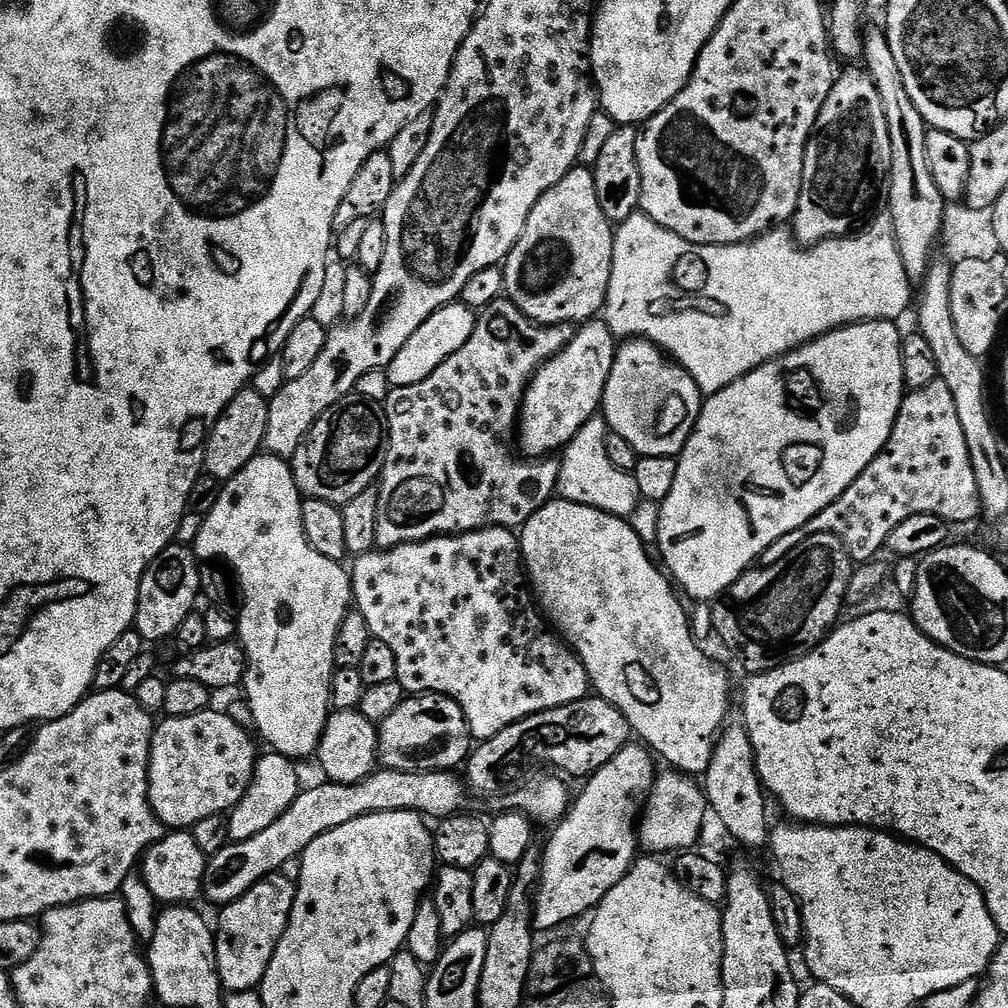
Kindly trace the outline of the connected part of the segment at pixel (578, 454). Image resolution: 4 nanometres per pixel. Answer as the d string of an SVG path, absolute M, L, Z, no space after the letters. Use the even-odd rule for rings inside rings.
M603 415L590 417L574 434L574 438L564 447L559 457L559 478L556 483L561 499L602 510L606 514L628 518L640 503L638 482L631 472L623 472L614 467L606 454L606 436L610 429Z

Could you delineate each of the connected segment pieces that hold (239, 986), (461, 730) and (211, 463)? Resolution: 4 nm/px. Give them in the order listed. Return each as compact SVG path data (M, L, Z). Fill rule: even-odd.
M273 874L219 909L220 921L214 924L216 969L225 993L250 992L264 983L274 950L288 925L288 915L292 913L295 897L295 883L291 879L288 881L284 874Z
M412 694L378 726L376 755L390 772L446 772L463 765L473 751L472 733L456 700L435 694Z
M250 386L238 393L232 401L222 410L222 414L214 422L204 449L203 471L207 475L221 482L234 478L246 462L261 455L266 438L266 426L268 425L269 401L262 398L262 394L255 392Z

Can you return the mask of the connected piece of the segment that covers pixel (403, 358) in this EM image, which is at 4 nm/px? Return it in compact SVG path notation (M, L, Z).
M459 302L445 304L430 318L426 318L426 322L422 322L422 326L418 326L418 330L410 334L406 346L402 346L402 350L398 350L398 354L394 354L394 358L388 364L386 371L389 385L392 388L414 386L430 378L430 374L434 374L434 370L438 370L438 366L442 366L446 358L450 358L450 354L458 354L458 350L466 346L470 334L474 332L476 318L477 313L473 309Z

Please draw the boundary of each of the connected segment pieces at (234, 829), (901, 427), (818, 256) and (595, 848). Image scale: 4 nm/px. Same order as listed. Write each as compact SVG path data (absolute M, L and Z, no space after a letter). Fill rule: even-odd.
M268 750L265 753L265 756L263 753L257 759L248 789L231 812L227 813L229 841L249 840L254 838L254 834L262 834L266 826L274 826L274 822L278 822L278 818L290 810L290 806L301 794L302 783L300 784L300 776L296 773L297 765L279 752Z
M936 379L930 382L930 386L913 388L905 395L898 410L898 418L894 422L894 430L890 430L890 438L878 458L874 458L874 462L870 462L870 466L866 466L866 470L862 470L862 474L858 474L858 478L850 482L850 486L833 504L810 518L804 528L778 538L774 546L770 546L761 554L759 563L766 568L774 566L774 562L786 558L786 554L790 554L790 550L794 550L798 542L823 532L838 537L853 561L872 562L879 557L876 555L879 554L880 548L882 552L887 545L890 530L894 530L894 526L902 526L902 522L906 522L906 518L914 518L914 514L934 514L947 520L949 525L956 526L970 523L976 515L979 517L981 512L978 480L974 478L974 466L970 462L970 450L966 446L966 434L962 434L962 422L958 419L954 397L950 395L946 382Z
M638 210L630 218L620 223L614 232L612 273L602 319L608 323L612 335L617 338L649 340L661 352L667 354L680 367L688 371L690 378L694 378L694 382L700 387L701 393L711 394L722 391L738 378L770 362L775 356L784 356L787 352L793 352L794 349L802 347L808 341L816 340L819 336L833 332L836 328L843 328L845 324L859 324L861 320L899 321L899 316L907 308L909 311L913 300L914 284L908 279L906 270L902 266L902 258L898 254L896 245L896 235L892 229L892 217L887 214L877 216L867 228L851 236L840 236L836 240L824 240L820 244L804 247L796 243L791 231L788 230L769 230L763 236L748 240L745 244L691 244L678 238L678 234L658 226L658 222L654 222L649 216Z
M635 743L625 744L622 750L618 750L618 754L614 754L614 758L610 758L610 762L606 762L606 766L587 777L585 784L588 785L581 790L580 797L571 801L564 819L551 829L552 837L549 838L548 845L543 845L542 848L540 879L535 885L534 899L530 904L530 923L537 933L560 928L579 916L587 917L632 869L638 856L638 832L634 827L634 818L641 815L654 783L653 753L647 747Z

